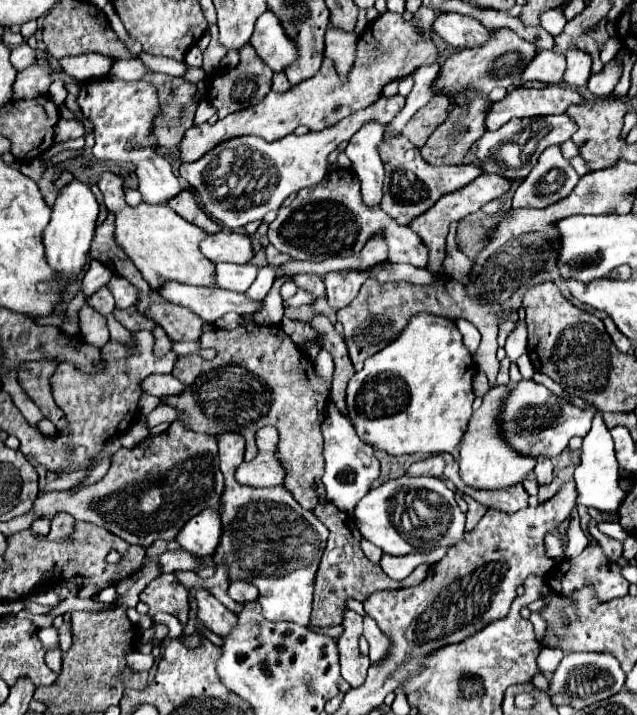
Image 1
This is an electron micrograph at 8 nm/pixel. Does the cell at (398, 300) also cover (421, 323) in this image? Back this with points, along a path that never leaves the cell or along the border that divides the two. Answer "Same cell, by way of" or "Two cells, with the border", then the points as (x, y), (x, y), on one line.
Two cells, with the border (397, 338), (408, 325), (410, 318), (413, 318), (416, 314), (428, 313), (448, 318)

